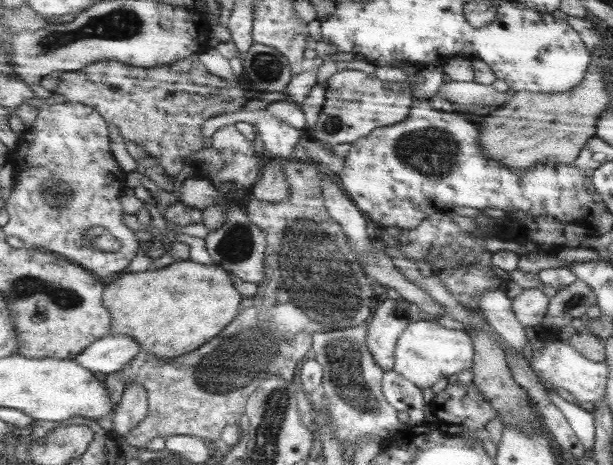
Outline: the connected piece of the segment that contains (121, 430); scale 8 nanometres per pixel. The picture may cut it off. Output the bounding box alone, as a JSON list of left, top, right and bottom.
[112,384,149,436]

